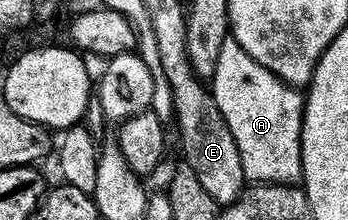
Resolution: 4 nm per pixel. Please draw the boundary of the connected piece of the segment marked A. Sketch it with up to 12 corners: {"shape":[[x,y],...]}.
{"shape":[[220,47],[210,92],[249,182],[302,177],[305,96]]}

